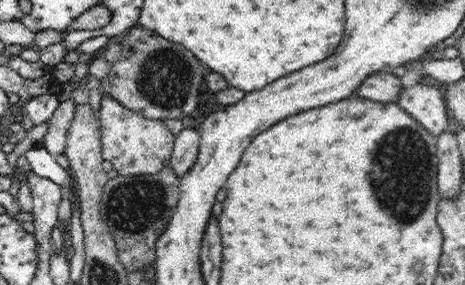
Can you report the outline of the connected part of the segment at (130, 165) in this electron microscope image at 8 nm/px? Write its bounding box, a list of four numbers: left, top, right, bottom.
[97,95,175,175]

